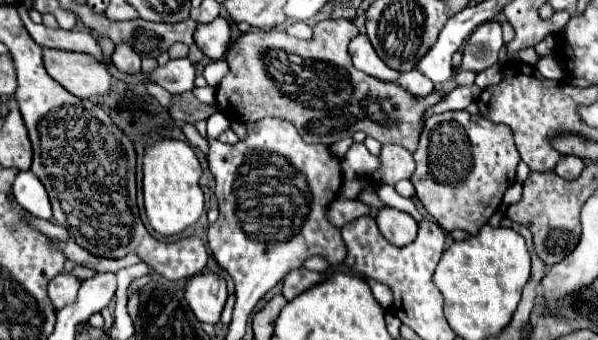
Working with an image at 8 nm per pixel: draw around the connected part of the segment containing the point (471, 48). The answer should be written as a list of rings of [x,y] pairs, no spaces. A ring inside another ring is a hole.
[[[495,19],[479,25],[467,39],[465,49],[463,49],[463,61],[459,67],[453,69],[453,73],[455,75],[459,71],[479,73],[479,71],[493,67],[499,59],[501,47],[503,47],[501,25]]]

